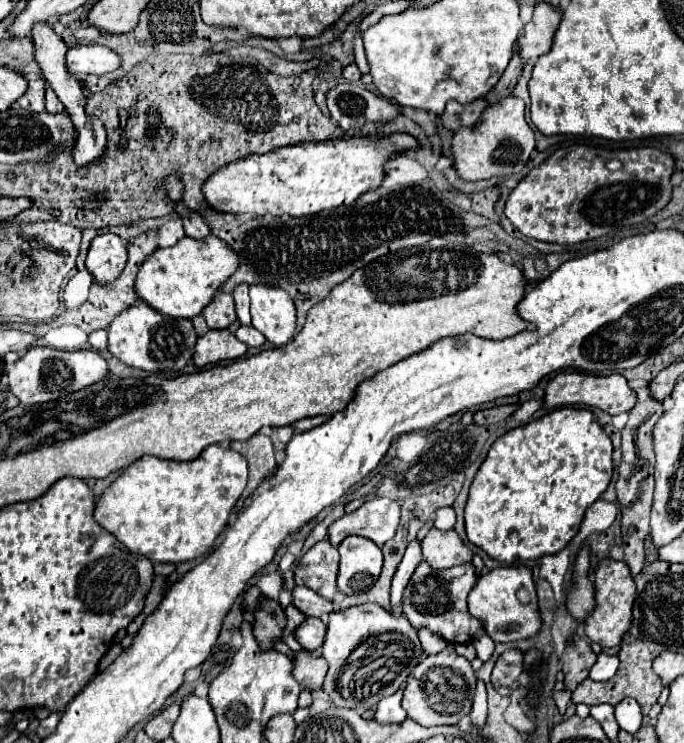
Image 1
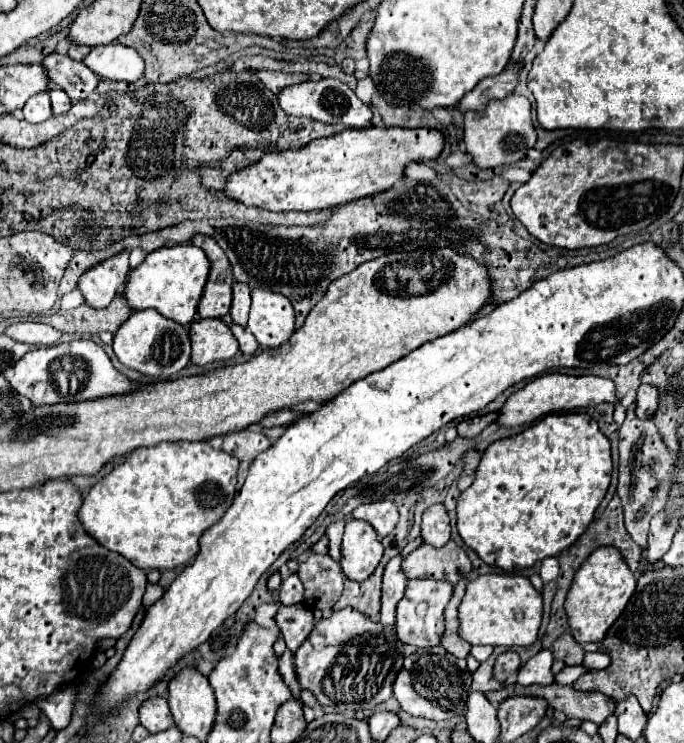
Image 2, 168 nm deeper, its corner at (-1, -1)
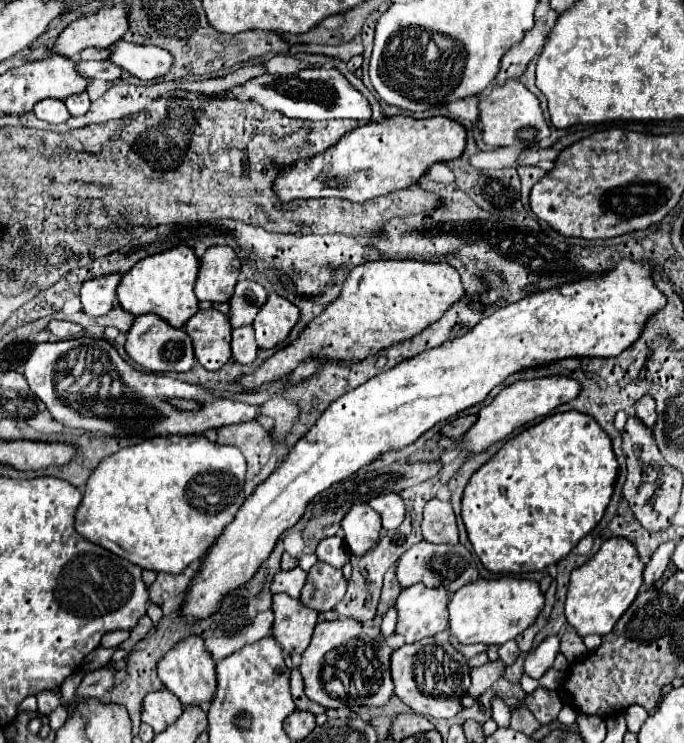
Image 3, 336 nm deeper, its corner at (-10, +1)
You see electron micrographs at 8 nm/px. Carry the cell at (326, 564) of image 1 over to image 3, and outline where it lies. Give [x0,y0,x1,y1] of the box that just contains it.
[298,562,348,612]

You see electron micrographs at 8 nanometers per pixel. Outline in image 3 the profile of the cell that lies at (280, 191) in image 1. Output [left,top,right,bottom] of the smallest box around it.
[274,116,466,202]

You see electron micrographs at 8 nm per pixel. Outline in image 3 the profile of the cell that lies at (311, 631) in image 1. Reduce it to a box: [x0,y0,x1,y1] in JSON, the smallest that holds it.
[272,594,318,656]

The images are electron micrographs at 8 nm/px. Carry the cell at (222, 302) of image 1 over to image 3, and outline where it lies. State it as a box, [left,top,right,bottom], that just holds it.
[194,246,240,302]

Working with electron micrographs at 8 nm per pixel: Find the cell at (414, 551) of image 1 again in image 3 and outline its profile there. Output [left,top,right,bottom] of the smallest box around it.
[380,606,396,638]

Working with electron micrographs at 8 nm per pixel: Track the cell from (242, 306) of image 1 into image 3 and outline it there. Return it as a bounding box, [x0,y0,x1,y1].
[228,280,268,328]

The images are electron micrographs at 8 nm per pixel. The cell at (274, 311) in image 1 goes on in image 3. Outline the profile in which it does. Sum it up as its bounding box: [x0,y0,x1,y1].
[254,294,300,350]

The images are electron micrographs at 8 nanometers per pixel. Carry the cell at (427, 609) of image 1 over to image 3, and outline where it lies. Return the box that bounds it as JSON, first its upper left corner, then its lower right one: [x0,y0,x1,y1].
[394,584,446,644]

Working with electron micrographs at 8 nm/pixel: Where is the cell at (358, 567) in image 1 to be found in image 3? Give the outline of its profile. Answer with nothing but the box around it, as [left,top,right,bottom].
[342,504,380,554]

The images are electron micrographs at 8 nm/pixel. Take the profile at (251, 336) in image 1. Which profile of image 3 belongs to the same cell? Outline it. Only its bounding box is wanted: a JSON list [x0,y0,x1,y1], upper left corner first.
[232,326,258,364]

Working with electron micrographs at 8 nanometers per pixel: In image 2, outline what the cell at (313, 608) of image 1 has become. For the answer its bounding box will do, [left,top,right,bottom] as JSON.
[279,574,303,606]

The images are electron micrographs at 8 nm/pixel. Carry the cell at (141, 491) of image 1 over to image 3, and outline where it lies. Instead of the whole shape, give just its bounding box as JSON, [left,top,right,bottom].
[74,436,244,574]

